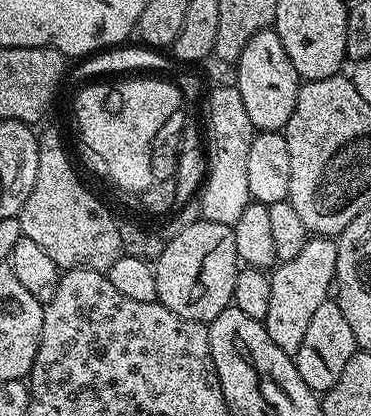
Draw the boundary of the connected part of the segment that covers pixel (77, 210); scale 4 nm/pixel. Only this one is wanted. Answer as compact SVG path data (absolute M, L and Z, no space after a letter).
M57 129L40 130L37 138L39 147L39 171L35 175L35 187L23 203L19 214L21 219L21 236L39 243L51 259L55 259L57 268L67 269L100 269L108 271L115 259L122 257L123 252L119 239L118 218L81 182L79 174L73 170L73 161L65 150L65 141Z

